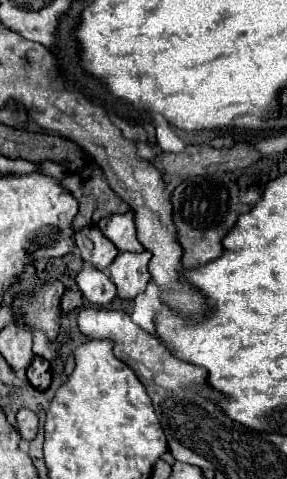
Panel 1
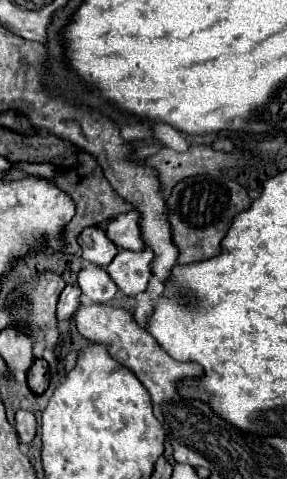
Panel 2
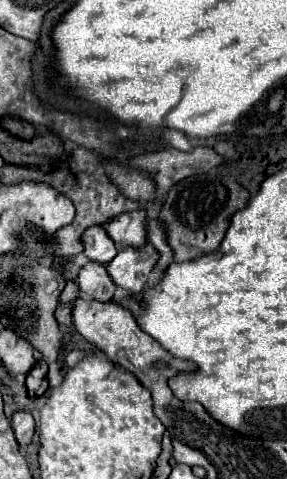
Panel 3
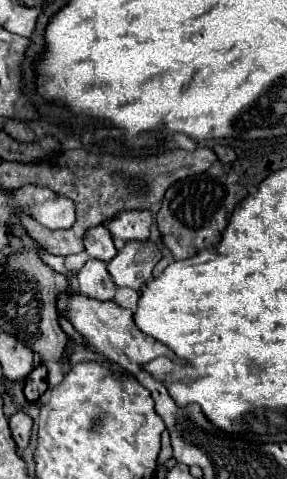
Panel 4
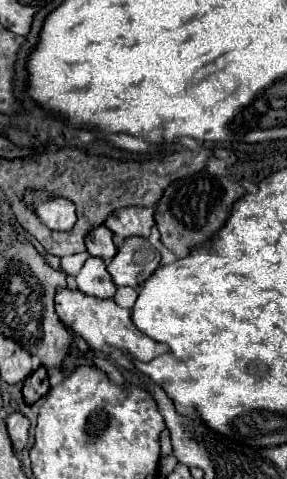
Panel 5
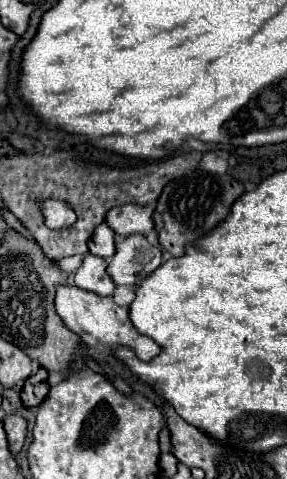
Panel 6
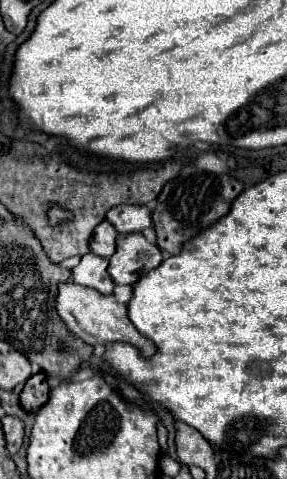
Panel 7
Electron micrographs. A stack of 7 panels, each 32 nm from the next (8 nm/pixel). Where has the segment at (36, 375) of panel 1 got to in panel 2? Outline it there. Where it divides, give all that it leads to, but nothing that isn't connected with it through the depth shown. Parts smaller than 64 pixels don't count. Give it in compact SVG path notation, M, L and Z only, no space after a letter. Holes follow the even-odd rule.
M40 358L28 370L28 388L34 394L44 394L46 388L48 388L48 384L50 384L50 378L48 378L48 362Z

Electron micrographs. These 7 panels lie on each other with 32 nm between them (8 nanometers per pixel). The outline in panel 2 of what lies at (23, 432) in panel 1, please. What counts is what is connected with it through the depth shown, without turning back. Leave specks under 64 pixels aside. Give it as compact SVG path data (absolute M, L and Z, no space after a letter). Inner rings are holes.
M18 410L16 412L16 424L14 424L18 438L22 444L30 444L34 434L36 434L36 418L28 410Z

